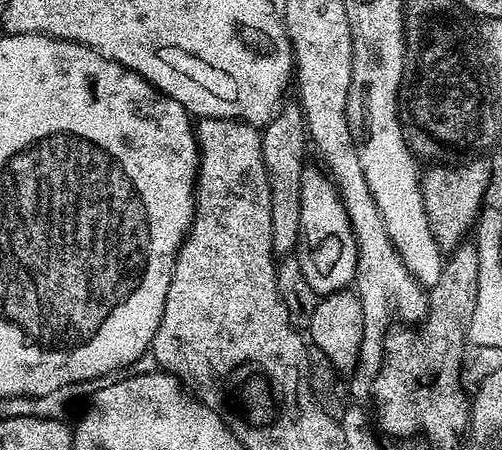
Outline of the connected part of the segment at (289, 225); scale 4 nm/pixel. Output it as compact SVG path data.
M290 100L279 109L278 113L261 127L262 155L264 168L270 185L272 200L272 244L275 255L286 256L297 247L300 232L300 184L302 183L302 162L308 150L306 117L302 115L301 105Z

